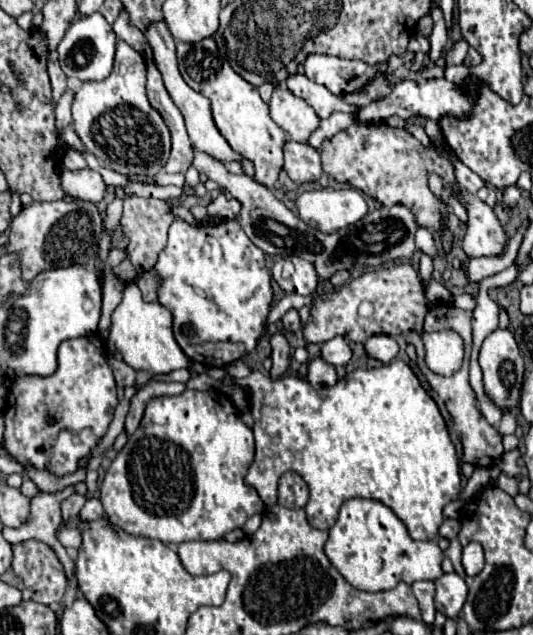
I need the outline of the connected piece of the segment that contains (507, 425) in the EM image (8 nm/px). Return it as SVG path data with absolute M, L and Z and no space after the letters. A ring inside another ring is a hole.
M505 412L505 418L503 418L495 428L497 428L497 432L499 432L501 436L507 436L507 434L513 434L513 432L515 432L515 426L517 426L517 422L515 422L515 418L511 416L511 412Z

